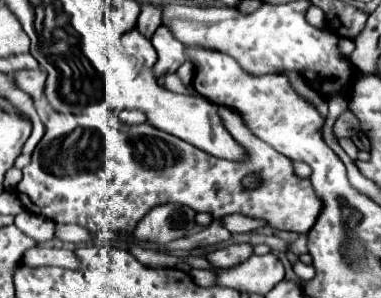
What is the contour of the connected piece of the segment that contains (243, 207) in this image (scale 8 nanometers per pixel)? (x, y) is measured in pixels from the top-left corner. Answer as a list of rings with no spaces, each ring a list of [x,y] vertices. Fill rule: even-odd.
[[[221,107],[219,113],[225,113],[225,129],[233,135],[233,139],[239,145],[245,145],[245,149],[249,149],[249,157],[245,157],[245,161],[225,161],[213,157],[193,147],[191,143],[185,143],[183,139],[177,139],[161,129],[151,127],[149,123],[129,127],[121,123],[111,109],[107,109],[101,117],[51,113],[45,121],[45,135],[35,147],[31,163],[25,167],[25,179],[21,179],[17,185],[17,191],[27,197],[19,199],[29,211],[37,209],[43,217],[51,221],[61,219],[55,223],[75,223],[93,233],[107,229],[131,233],[137,221],[141,221],[141,217],[149,213],[149,209],[165,203],[181,203],[195,209],[197,213],[209,213],[213,219],[221,219],[229,213],[241,213],[251,219],[265,221],[273,229],[307,233],[321,211],[321,201],[315,197],[309,179],[297,177],[293,161],[283,153],[277,153],[269,143],[255,137],[241,121],[239,113],[235,113],[229,107]],[[247,173],[263,173],[263,185],[251,191],[243,189],[241,177]]]

